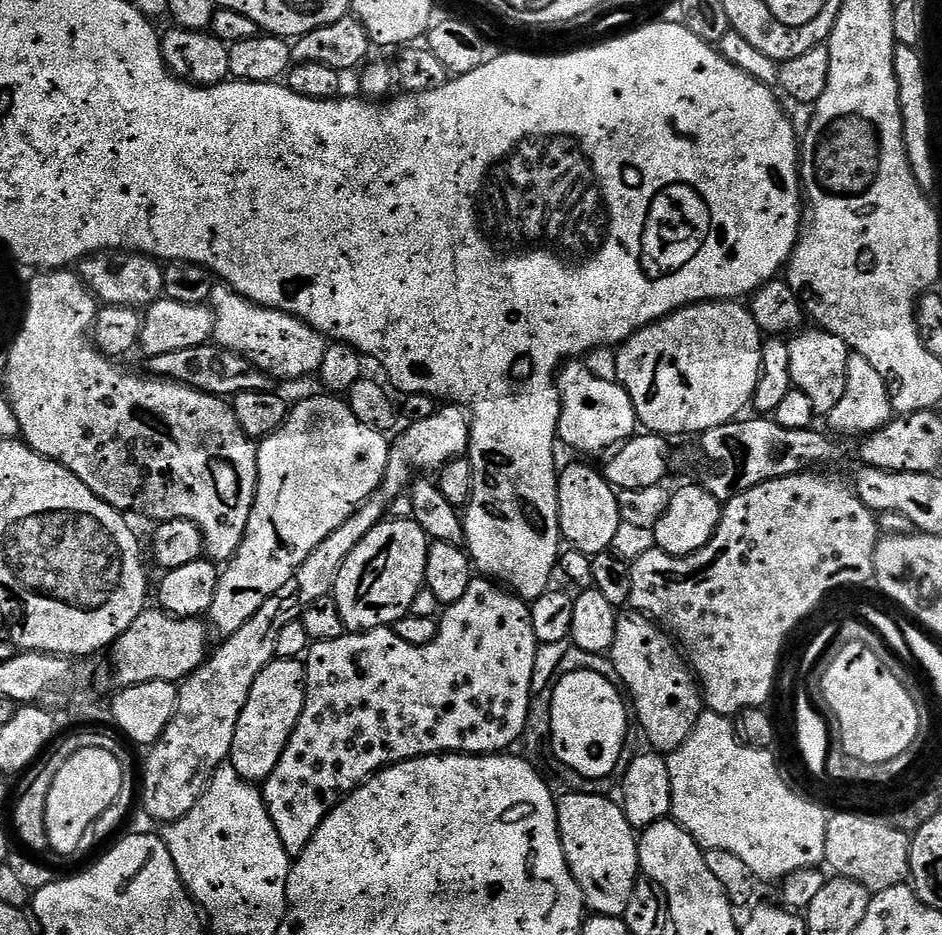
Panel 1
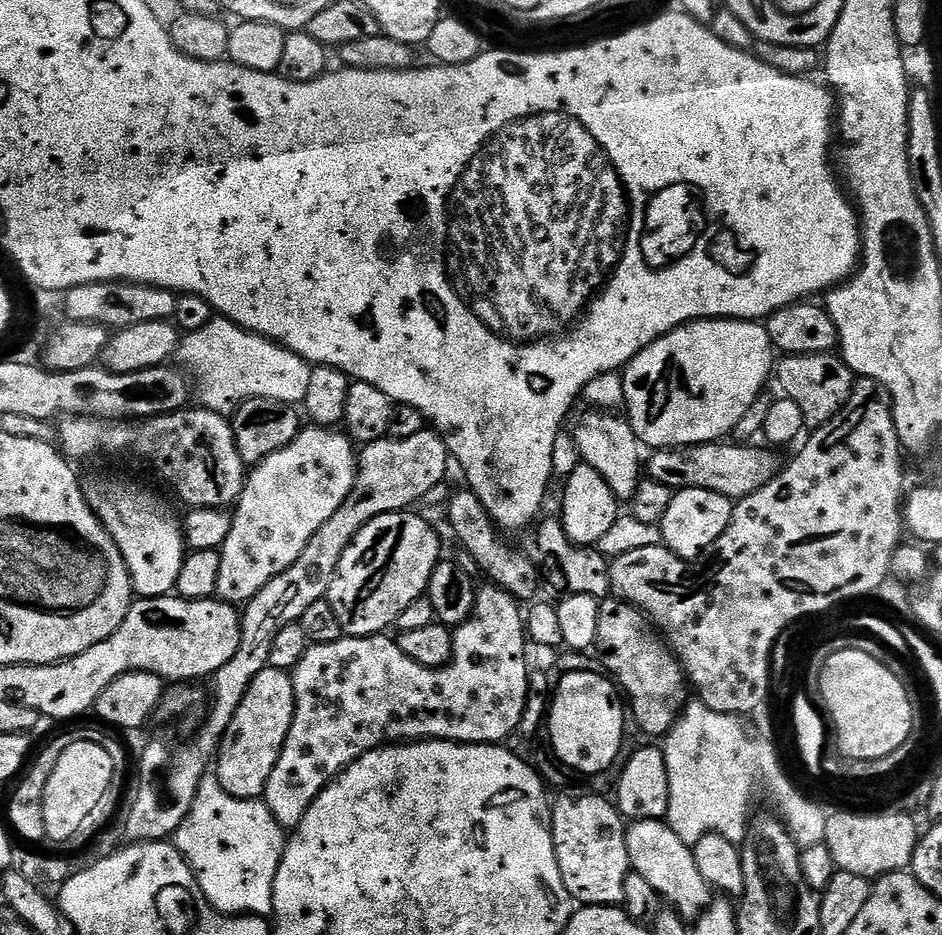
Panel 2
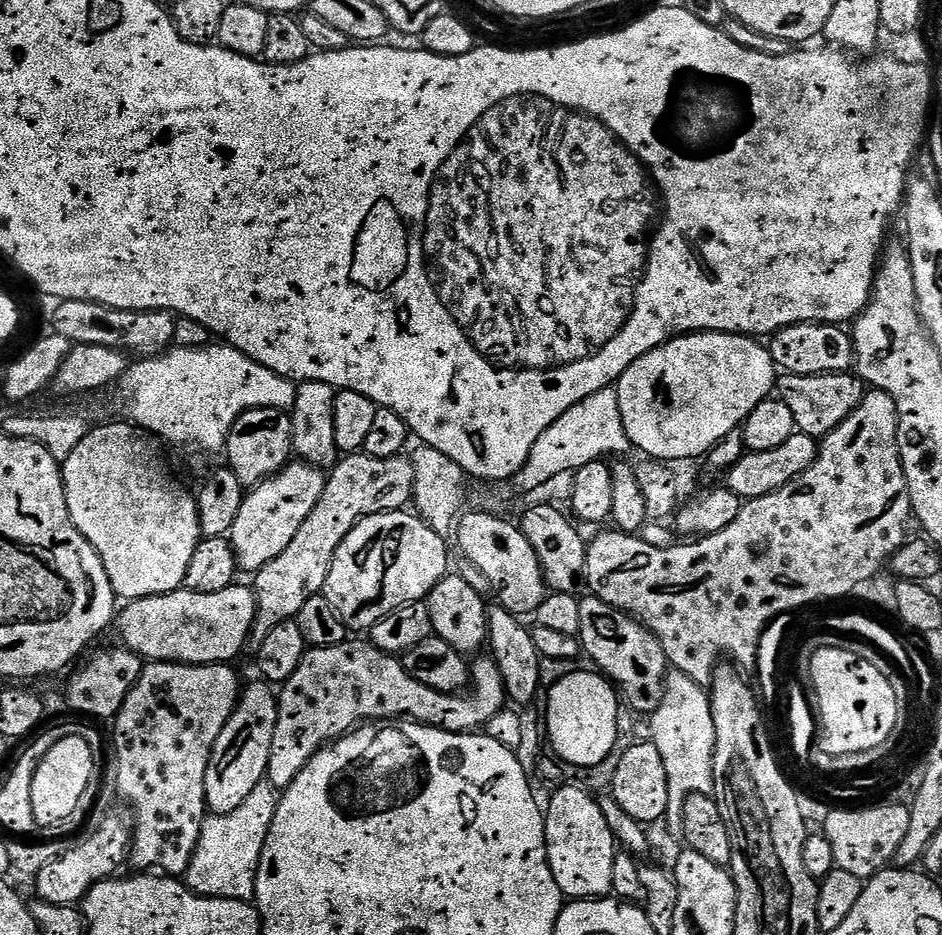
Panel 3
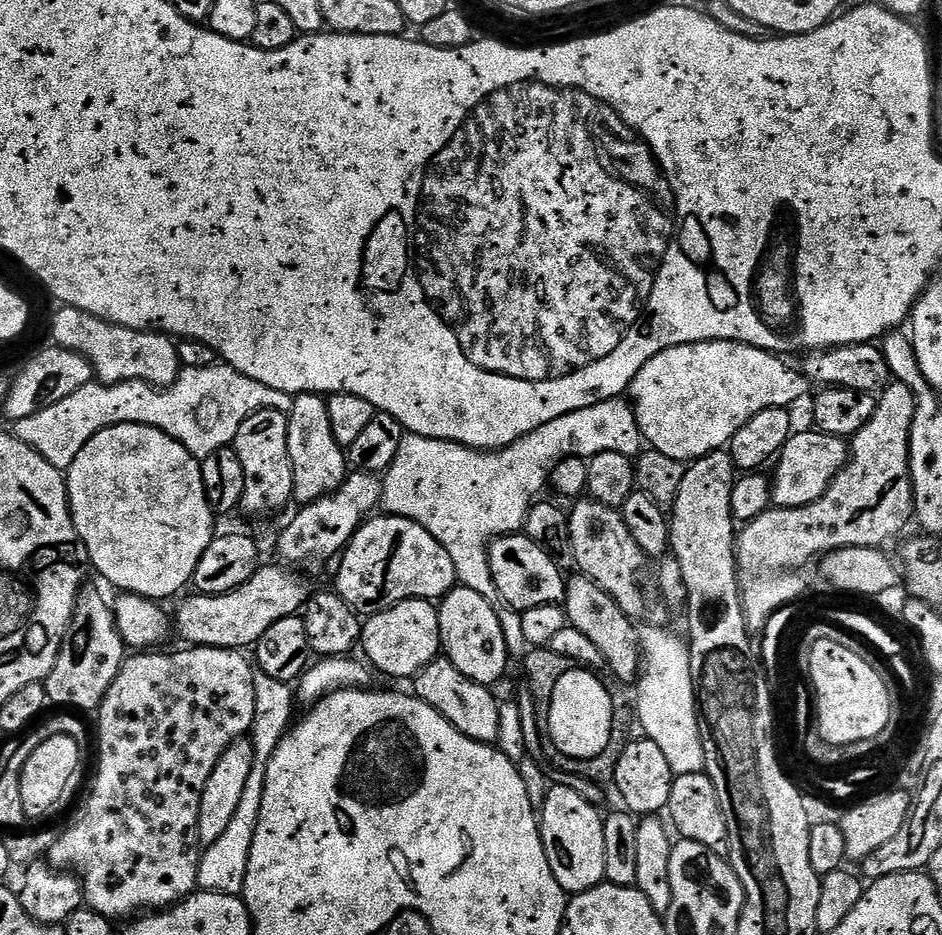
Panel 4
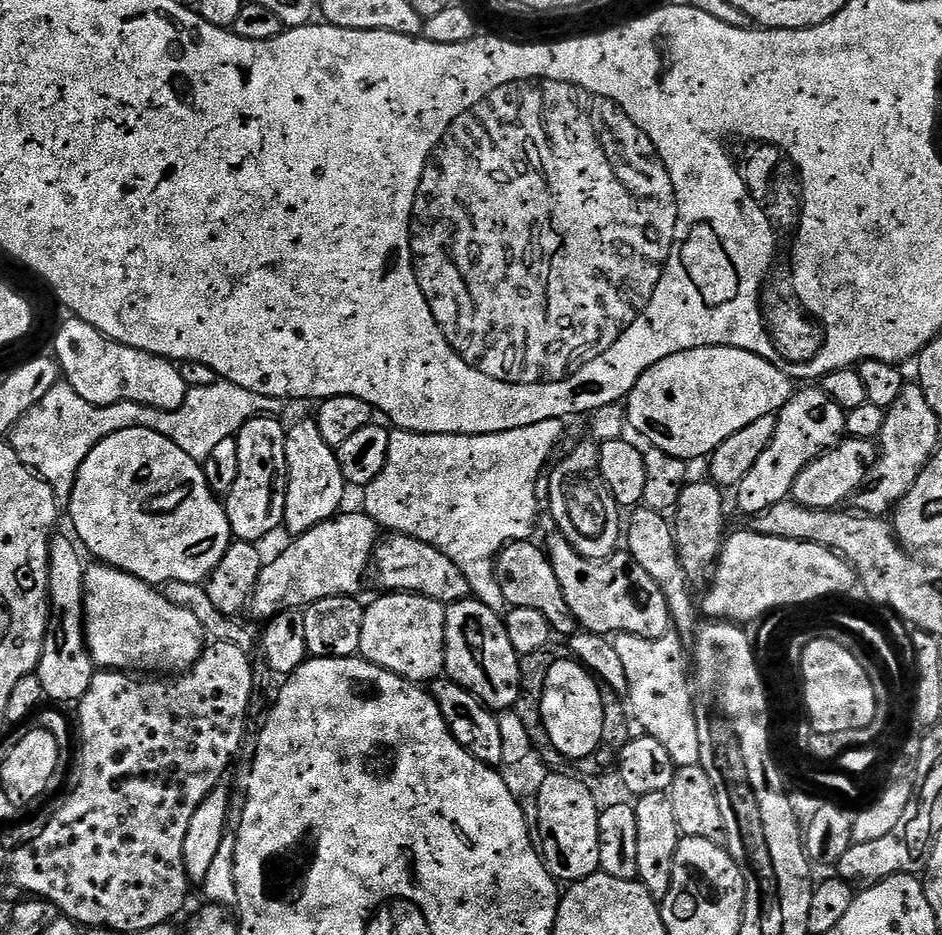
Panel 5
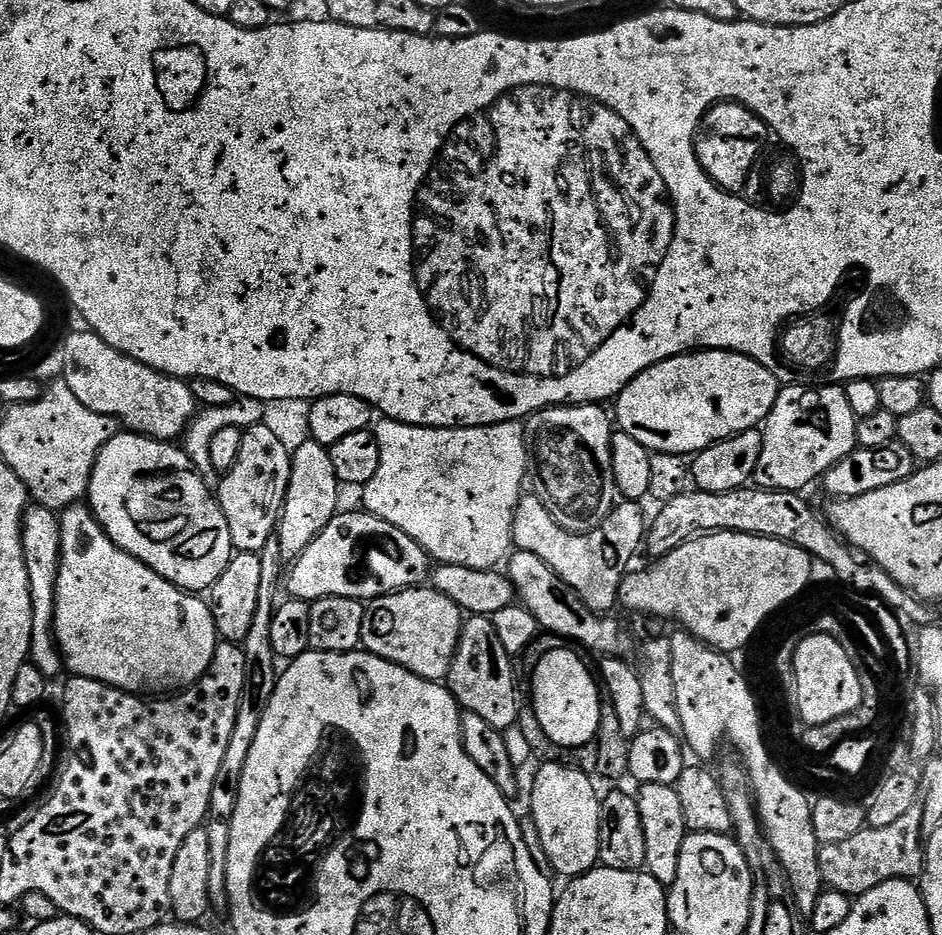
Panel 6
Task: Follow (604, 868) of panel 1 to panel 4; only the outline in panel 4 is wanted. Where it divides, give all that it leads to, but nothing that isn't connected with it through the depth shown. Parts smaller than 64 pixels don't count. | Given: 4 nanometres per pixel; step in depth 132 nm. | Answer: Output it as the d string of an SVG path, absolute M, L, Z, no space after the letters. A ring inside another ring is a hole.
M566 786L549 787L545 794L544 809L538 817L540 837L550 862L550 870L554 870L554 878L558 878L564 891L569 894L585 892L605 883L606 842L602 838L604 822L600 811L597 805Z

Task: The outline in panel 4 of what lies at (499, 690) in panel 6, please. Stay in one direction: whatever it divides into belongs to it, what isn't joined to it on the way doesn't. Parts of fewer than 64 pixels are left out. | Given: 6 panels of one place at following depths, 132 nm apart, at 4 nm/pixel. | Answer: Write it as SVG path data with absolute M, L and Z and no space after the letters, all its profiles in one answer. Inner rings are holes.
M457 586L439 601L438 611L443 655L454 662L454 666L458 666L458 670L462 670L466 678L479 684L496 686L510 663L506 638L502 638L502 622L498 622L496 607L486 598L482 598L478 590Z

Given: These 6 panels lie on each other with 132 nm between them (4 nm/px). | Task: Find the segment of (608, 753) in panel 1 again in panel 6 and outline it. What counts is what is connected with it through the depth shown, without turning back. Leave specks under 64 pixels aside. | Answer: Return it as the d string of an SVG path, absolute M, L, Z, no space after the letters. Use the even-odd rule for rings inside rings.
M556 648L553 652L541 655L536 661L536 668L530 673L532 679L532 699L530 705L537 712L538 722L546 736L562 748L583 749L597 739L599 730L600 684L597 677L584 665L584 660L568 648Z

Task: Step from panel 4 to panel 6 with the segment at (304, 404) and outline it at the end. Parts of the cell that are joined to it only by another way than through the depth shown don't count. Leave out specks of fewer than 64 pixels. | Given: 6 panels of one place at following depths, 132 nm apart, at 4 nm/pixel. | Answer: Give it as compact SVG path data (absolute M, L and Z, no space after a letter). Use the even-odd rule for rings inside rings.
M309 439L292 453L292 473L288 483L288 496L284 500L284 510L278 525L280 548L289 561L296 561L318 538L322 530L336 515L340 504L342 485L334 474L334 462L330 462L330 454L325 445L317 440Z

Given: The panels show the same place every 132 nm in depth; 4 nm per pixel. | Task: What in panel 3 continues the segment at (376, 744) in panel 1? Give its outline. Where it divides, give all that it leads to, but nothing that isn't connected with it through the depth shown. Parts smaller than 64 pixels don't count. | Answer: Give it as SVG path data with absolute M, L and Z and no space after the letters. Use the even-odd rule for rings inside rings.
M349 638L344 643L329 648L309 647L298 670L294 670L292 677L279 689L280 713L278 726L274 732L274 742L270 746L270 762L266 777L278 790L288 788L321 748L328 747L333 740L341 740L353 728L365 722L411 718L421 724L430 724L434 728L445 728L447 732L475 733L506 708L503 676L492 658L471 665L470 687L463 694L439 692L414 679L395 655L376 648L367 639L360 639L364 638Z

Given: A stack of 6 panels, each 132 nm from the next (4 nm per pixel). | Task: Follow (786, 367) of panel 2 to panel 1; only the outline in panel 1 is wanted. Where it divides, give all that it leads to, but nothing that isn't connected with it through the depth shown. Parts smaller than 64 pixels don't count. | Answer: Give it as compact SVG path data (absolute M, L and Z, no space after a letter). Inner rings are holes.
M811 327L797 331L788 340L790 378L793 389L806 394L806 398L810 398L810 406L814 406L817 417L827 418L834 410L834 406L838 406L838 402L842 402L842 393L846 390L850 350L846 346L846 342L842 342L842 338L838 338L838 334L829 332L827 328Z

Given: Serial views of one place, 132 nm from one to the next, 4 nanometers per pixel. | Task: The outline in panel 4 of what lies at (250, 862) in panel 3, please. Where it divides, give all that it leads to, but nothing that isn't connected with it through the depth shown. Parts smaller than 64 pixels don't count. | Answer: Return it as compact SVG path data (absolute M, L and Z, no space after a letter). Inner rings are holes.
M259 670L254 671L254 722L250 733L256 758L254 770L250 770L250 778L246 782L246 791L242 794L242 802L238 805L238 812L234 814L234 818L230 818L230 826L226 826L226 830L222 833L222 838L218 838L218 842L209 844L203 849L200 869L198 870L198 885L203 891L221 892L227 896L240 896L243 893L244 883L246 882L246 866L250 862L250 846L254 842L254 834L258 826L258 814L262 810L262 794L266 790L266 770L270 758L274 758L274 750L278 750L282 738L287 736L293 727L294 715L292 716L292 711L295 708L298 708L298 696L292 684L278 682L278 678L270 678L270 674Z

